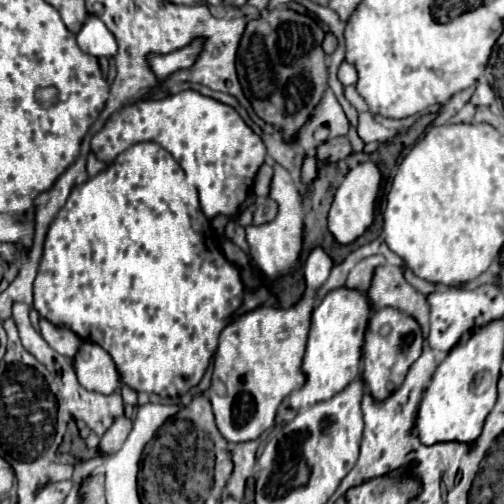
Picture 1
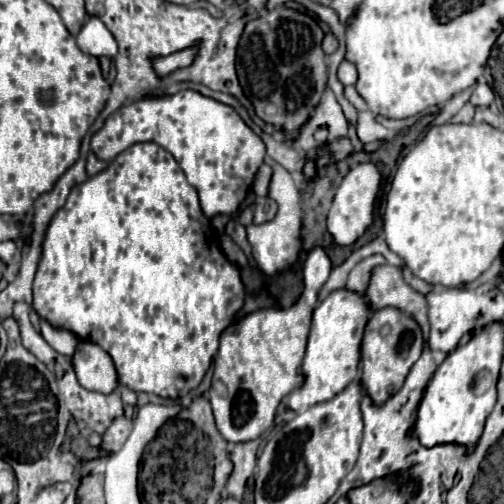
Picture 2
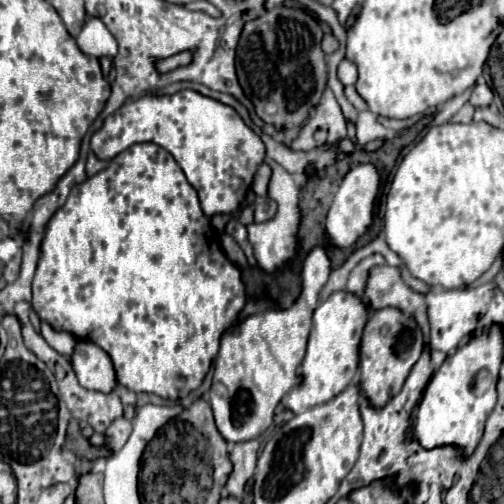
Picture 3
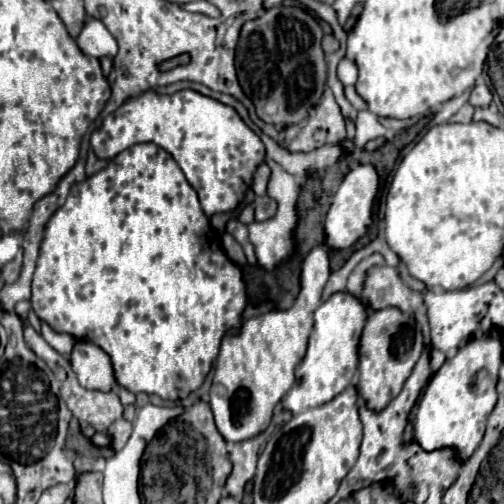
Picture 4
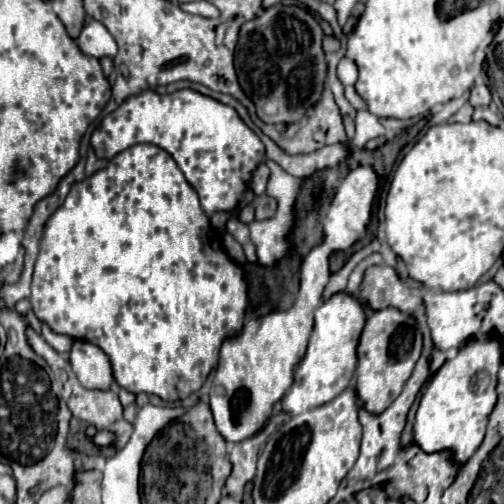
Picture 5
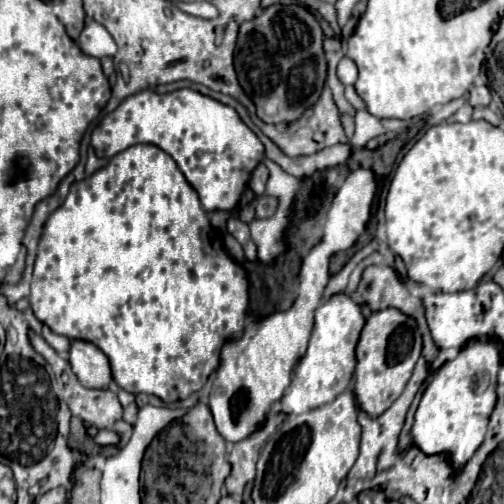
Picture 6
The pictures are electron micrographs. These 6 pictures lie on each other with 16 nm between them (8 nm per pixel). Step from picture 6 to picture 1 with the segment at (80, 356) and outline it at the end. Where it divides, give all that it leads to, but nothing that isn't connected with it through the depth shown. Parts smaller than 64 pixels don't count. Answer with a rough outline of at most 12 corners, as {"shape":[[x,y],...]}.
{"shape":[[84,342],[74,356],[78,382],[92,392],[122,388],[104,348]]}

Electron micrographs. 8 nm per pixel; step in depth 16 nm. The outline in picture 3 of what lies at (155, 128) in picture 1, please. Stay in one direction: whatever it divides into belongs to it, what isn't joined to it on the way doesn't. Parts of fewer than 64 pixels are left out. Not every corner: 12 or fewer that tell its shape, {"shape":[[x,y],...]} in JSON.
{"shape":[[194,90],[124,104],[90,146],[174,156],[208,218],[236,212],[266,156]]}

